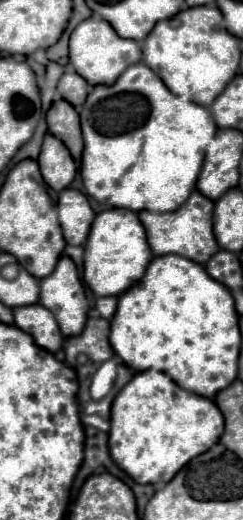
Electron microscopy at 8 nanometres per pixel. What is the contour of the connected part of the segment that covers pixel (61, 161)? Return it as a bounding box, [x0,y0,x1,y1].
[37,133,77,191]

